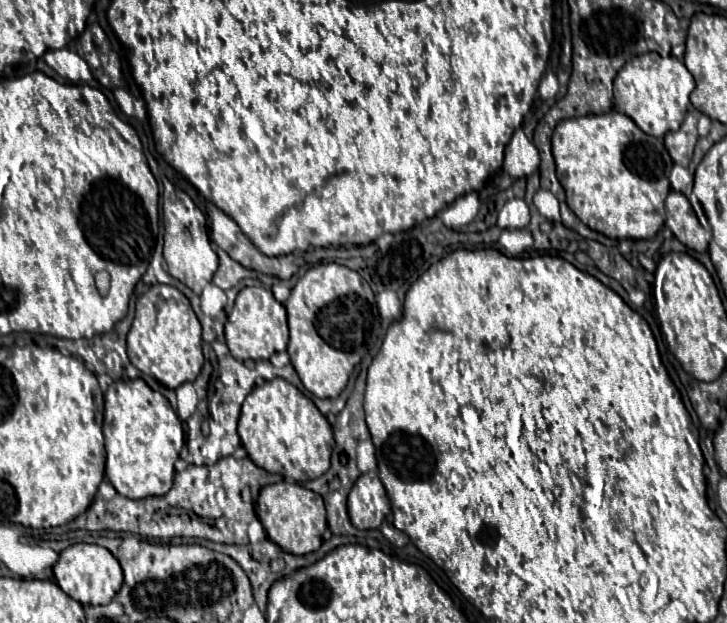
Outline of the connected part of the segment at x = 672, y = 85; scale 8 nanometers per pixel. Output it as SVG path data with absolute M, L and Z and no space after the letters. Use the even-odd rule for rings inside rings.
M648 52L632 58L620 68L614 78L614 104L634 122L640 130L650 136L664 136L666 132L676 132L684 122L684 114L690 104L690 92L694 90L694 78L690 78L688 68L674 56L662 58L658 52Z

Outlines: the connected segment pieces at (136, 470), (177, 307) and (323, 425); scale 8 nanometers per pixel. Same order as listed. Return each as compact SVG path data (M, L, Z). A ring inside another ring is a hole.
M142 378L118 380L106 392L104 442L106 478L118 494L140 500L146 496L162 496L172 488L174 462L184 446L184 428L170 402Z
M154 284L136 300L136 316L128 332L128 358L138 370L152 374L166 388L194 382L204 364L202 328L190 300L180 290L168 284Z
M274 378L256 386L242 404L238 436L250 460L272 474L282 474L294 482L308 482L330 468L334 434L328 420L294 384Z

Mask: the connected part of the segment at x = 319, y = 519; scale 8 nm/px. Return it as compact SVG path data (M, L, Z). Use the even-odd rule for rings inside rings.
M290 482L264 486L256 500L256 514L266 530L266 536L276 546L280 546L282 552L288 552L294 556L304 556L318 550L322 544L322 534L328 528L322 498L312 490L306 490L304 486L290 484Z

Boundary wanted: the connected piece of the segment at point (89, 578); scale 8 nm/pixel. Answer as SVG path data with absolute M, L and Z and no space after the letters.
M74 544L60 552L54 564L56 584L80 604L108 604L122 586L122 568L118 560L98 544Z

